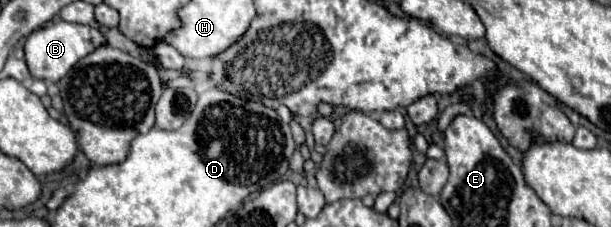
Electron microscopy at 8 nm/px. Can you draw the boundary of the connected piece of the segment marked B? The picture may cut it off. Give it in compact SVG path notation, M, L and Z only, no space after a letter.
M63 19L49 23L37 31L33 31L25 41L25 61L35 79L43 81L59 81L67 71L85 55L95 51L97 47L105 45L105 37L99 29L91 25L79 25L79 23L67 23Z

